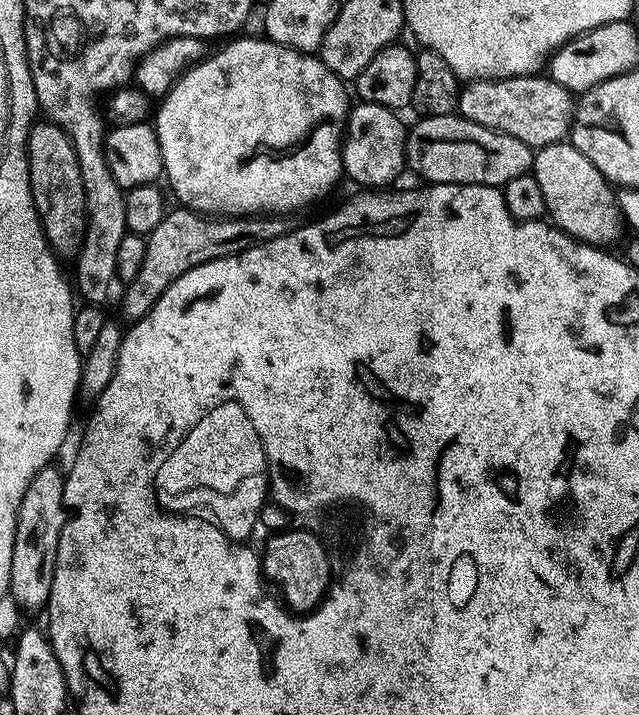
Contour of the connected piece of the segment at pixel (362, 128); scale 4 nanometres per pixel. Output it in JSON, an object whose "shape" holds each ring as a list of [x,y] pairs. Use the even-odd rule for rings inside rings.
{"shape":[[[357,103],[348,113],[346,135],[342,141],[344,176],[368,190],[380,190],[400,176],[408,158],[409,129],[397,113],[386,106]]]}

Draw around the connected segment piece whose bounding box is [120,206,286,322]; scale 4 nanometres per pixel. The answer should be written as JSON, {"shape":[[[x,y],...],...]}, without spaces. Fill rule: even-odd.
{"shape":[[[176,206],[158,222],[156,229],[146,238],[146,258],[142,258],[142,266],[138,274],[127,281],[124,297],[120,300],[120,312],[128,322],[141,320],[154,305],[158,298],[182,274],[194,270],[194,266],[202,266],[211,260],[223,256],[233,256],[235,252],[245,252],[256,244],[264,244],[284,235],[286,225],[280,218],[261,218],[259,215],[247,218],[209,218],[190,208]]]}

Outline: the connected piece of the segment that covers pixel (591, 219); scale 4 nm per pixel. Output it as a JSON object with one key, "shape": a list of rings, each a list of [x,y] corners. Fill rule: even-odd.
{"shape":[[[571,142],[535,149],[531,175],[536,177],[546,198],[546,213],[551,223],[561,232],[593,246],[612,246],[608,244],[619,238],[622,215],[613,185]]]}

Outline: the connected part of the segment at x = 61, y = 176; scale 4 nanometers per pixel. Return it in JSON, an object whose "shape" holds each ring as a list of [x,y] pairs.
{"shape":[[[37,122],[28,135],[28,169],[30,170],[30,193],[40,215],[40,229],[48,245],[57,257],[75,258],[84,244],[84,230],[88,226],[84,197],[82,170],[78,166],[78,154],[60,127],[51,122]]]}

